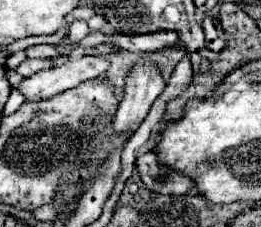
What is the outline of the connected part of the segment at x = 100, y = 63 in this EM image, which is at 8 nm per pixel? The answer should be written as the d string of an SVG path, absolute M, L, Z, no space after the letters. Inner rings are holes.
M103 56L71 58L61 66L41 70L31 78L25 78L19 86L19 92L23 92L27 100L43 100L59 92L65 92L69 88L75 88L81 82L99 78L107 72L107 68L109 68L109 60Z

